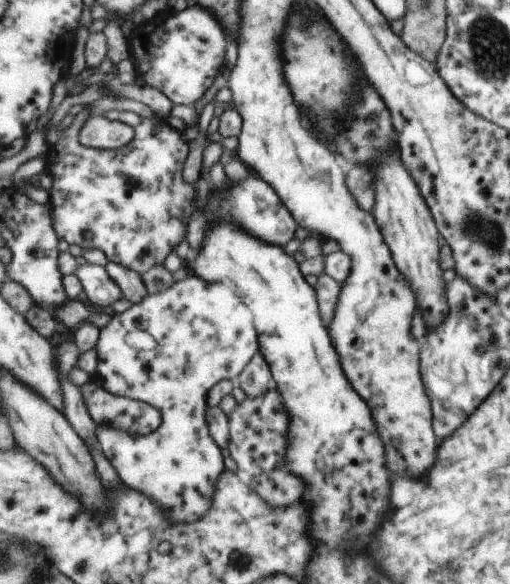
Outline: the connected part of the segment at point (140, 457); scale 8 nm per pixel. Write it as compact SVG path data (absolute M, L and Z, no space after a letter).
M193 273L190 277L176 282L176 284L166 292L161 292L155 295L150 295L145 298L143 303L135 304L128 312L122 316L115 315L114 322L102 330L102 336L98 345L100 353L100 366L98 373L103 376L105 381L104 388L115 395L124 395L139 401L149 402L153 406L157 406L163 414L165 414L165 422L160 430L155 433L143 436L134 437L125 430L113 428L112 426L100 426L98 430L101 449L105 455L111 460L115 469L128 486L133 486L145 494L149 494L153 501L156 501L161 506L165 506L165 510L169 508L169 516L173 522L193 523L204 518L209 510L213 507L213 502L216 497L216 486L219 485L220 479L223 477L223 456L221 456L221 446L216 442L210 432L210 425L207 422L207 396L209 392L221 384L225 380L233 380L235 377L240 377L244 370L251 364L252 359L259 352L258 335L254 326L254 318L247 306L237 297L236 292L229 290L223 284L211 284L211 282L199 277Z

